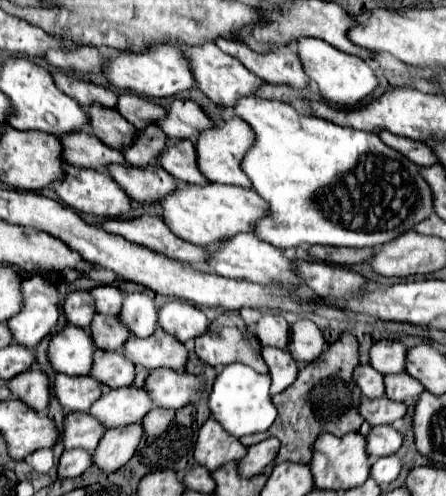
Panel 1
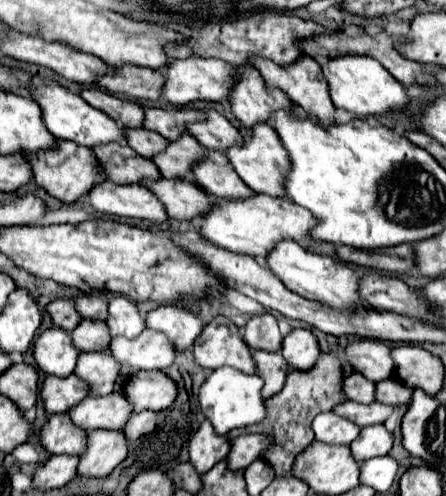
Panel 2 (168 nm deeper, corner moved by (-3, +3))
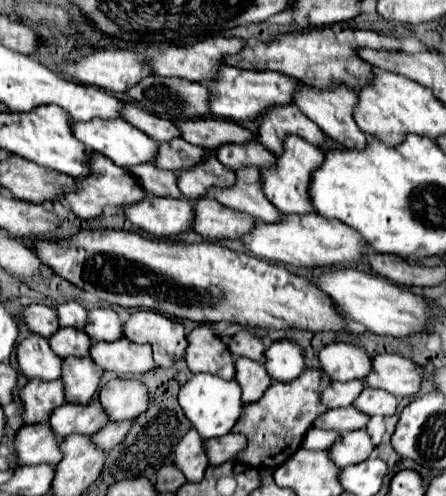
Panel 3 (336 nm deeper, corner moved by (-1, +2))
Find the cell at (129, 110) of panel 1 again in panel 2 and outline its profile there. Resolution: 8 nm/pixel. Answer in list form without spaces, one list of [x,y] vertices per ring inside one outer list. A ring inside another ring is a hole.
[[[143,106],[143,112],[143,128],[155,130],[167,140],[177,140],[185,132],[185,124],[197,122],[201,118],[199,110],[193,110],[189,106],[181,106],[177,110],[169,106]]]

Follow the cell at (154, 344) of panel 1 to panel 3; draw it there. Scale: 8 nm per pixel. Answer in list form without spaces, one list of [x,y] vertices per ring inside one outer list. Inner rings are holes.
[[[117,339],[111,343],[95,343],[89,349],[89,357],[99,369],[111,371],[117,377],[133,377],[147,373],[155,367],[149,343],[133,343]]]

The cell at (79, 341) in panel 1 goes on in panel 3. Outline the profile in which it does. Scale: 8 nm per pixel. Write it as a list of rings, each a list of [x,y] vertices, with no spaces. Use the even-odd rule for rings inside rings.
[[[29,335],[17,345],[17,365],[27,379],[53,381],[61,377],[61,357],[39,335]]]

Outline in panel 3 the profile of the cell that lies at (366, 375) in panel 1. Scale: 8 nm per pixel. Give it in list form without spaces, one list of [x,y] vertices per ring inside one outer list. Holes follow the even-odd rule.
[[[333,381],[329,387],[323,389],[321,403],[327,405],[327,409],[349,407],[361,391],[363,391],[363,381],[345,381],[345,383]]]

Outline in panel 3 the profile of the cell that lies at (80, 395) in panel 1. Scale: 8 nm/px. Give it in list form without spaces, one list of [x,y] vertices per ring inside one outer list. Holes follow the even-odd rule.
[[[29,381],[19,391],[21,403],[23,403],[23,421],[25,423],[45,423],[53,409],[65,403],[63,395],[63,383],[57,381]]]

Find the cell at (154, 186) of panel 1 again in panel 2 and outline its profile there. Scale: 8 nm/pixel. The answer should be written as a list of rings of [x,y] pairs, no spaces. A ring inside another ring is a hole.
[[[191,178],[145,180],[143,186],[149,188],[159,198],[159,202],[163,202],[169,218],[177,220],[193,220],[195,216],[205,212],[211,202],[215,202]]]

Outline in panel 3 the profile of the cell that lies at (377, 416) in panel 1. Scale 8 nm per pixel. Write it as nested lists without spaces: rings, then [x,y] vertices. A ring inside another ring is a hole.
[[[343,407],[343,409],[329,409],[329,411],[325,411],[321,417],[317,417],[313,427],[337,429],[337,433],[343,433],[343,431],[365,429],[367,421],[369,421],[369,417],[365,413],[359,413],[353,407]]]

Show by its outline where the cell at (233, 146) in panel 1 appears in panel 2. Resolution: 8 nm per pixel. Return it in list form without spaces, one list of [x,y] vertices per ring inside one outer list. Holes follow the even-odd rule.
[[[265,122],[255,124],[251,128],[251,132],[253,134],[249,138],[243,138],[243,144],[235,144],[235,146],[225,150],[225,156],[227,156],[229,164],[233,166],[237,176],[253,192],[257,192],[257,194],[271,194],[271,196],[285,196],[285,192],[283,192],[285,174],[283,172],[287,172],[287,168],[289,168],[289,156],[283,150],[277,132]]]

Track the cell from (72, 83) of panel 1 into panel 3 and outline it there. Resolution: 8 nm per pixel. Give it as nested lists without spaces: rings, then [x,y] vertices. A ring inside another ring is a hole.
[[[125,103],[123,107],[123,119],[129,121],[131,125],[135,125],[139,131],[147,133],[149,137],[153,137],[155,141],[159,143],[165,143],[165,141],[171,141],[175,137],[181,137],[181,131],[175,127],[173,121],[169,119],[163,119],[163,117],[157,117],[153,113],[147,113],[139,107],[135,107],[133,103]]]

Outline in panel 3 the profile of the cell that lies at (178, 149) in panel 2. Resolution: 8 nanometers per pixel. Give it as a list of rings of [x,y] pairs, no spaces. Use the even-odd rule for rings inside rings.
[[[211,153],[201,165],[181,171],[177,179],[183,197],[197,201],[197,197],[207,197],[213,185],[233,185],[233,171],[221,165],[219,159]]]

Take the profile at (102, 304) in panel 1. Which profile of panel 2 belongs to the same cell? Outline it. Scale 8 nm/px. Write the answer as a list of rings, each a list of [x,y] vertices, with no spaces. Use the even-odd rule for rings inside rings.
[[[83,292],[75,298],[75,308],[79,314],[91,320],[107,320],[107,304],[109,300],[101,292]]]

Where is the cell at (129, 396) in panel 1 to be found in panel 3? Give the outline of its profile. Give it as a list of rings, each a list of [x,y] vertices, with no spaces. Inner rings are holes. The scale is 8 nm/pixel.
[[[97,401],[87,405],[73,405],[65,403],[59,409],[53,409],[49,417],[49,425],[57,437],[67,437],[71,433],[79,435],[93,435],[101,427],[105,427],[109,419],[103,413],[103,407]]]

